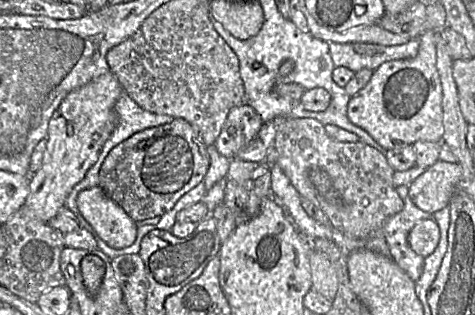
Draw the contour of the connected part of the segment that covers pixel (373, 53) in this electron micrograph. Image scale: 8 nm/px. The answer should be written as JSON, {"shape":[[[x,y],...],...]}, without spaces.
{"shape":[[[412,38],[404,44],[394,46],[360,42],[329,43],[334,65],[349,68],[354,72],[364,68],[374,71],[384,62],[413,58],[418,50],[418,38]]]}

